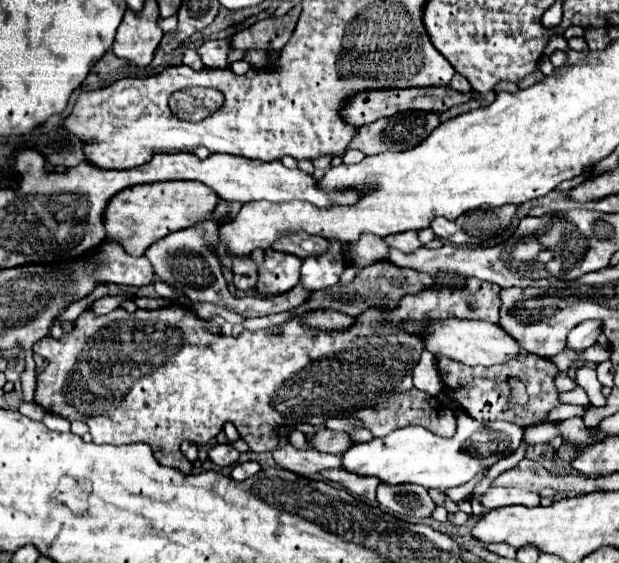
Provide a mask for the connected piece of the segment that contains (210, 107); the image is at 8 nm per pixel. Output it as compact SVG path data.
M187 87L181 91L175 91L169 99L169 107L173 115L185 121L201 121L215 113L223 103L215 103L215 99L207 93L205 101L205 87Z

